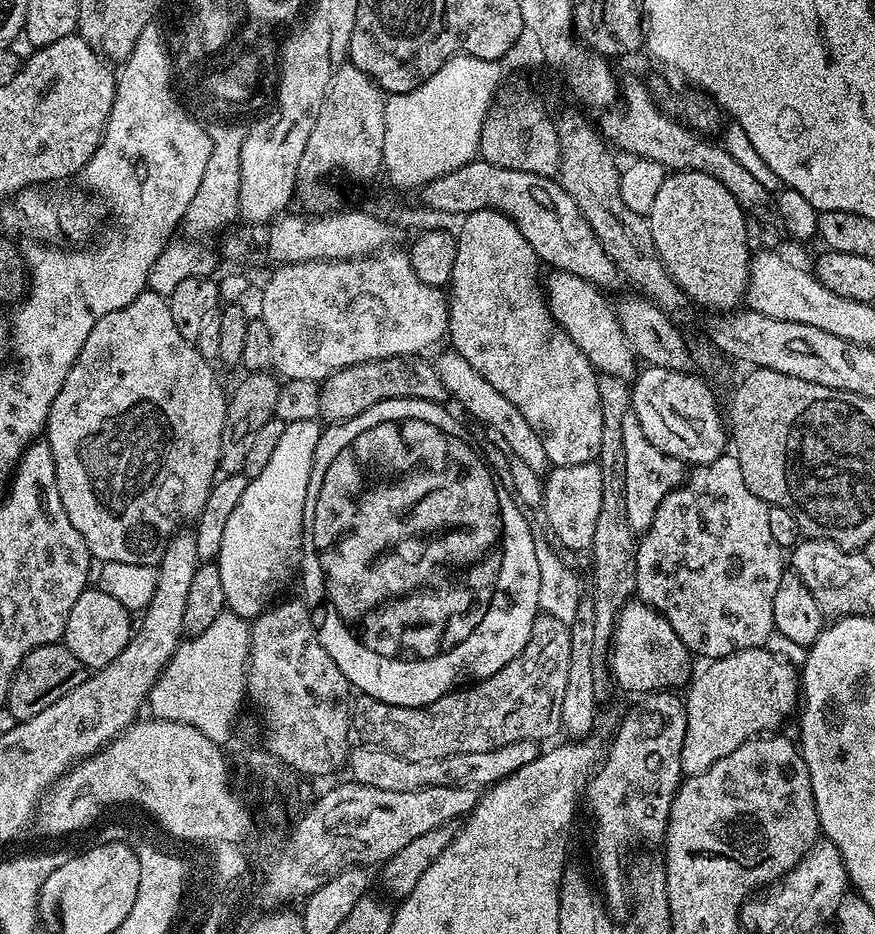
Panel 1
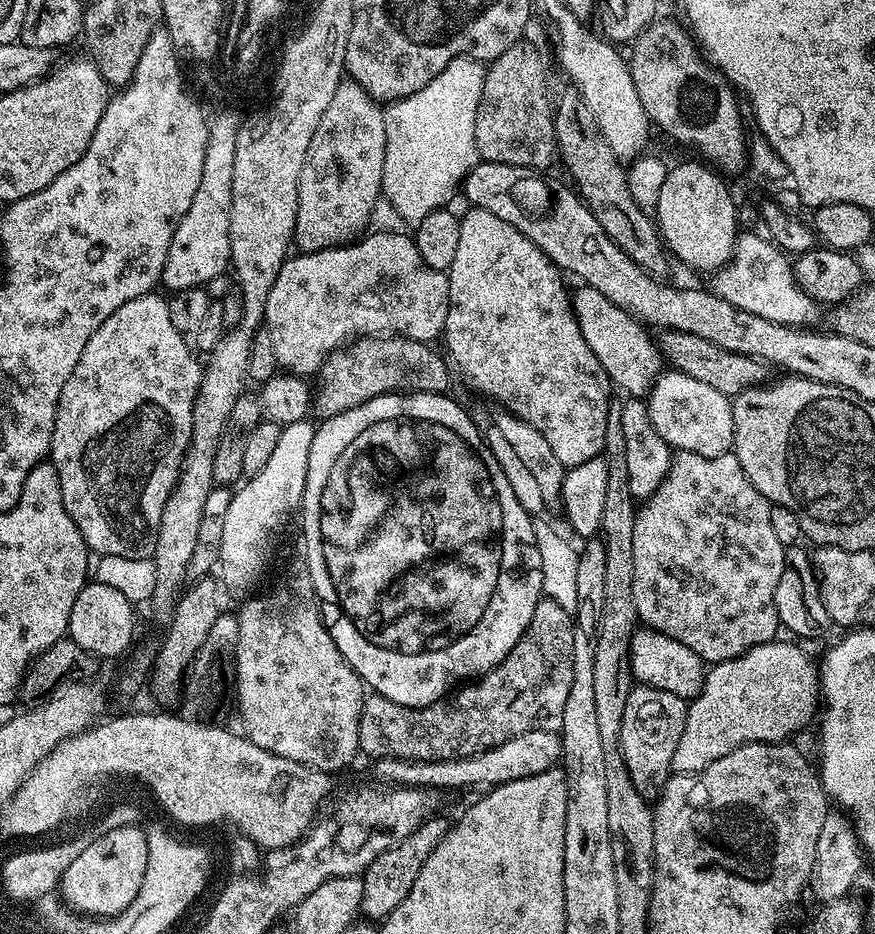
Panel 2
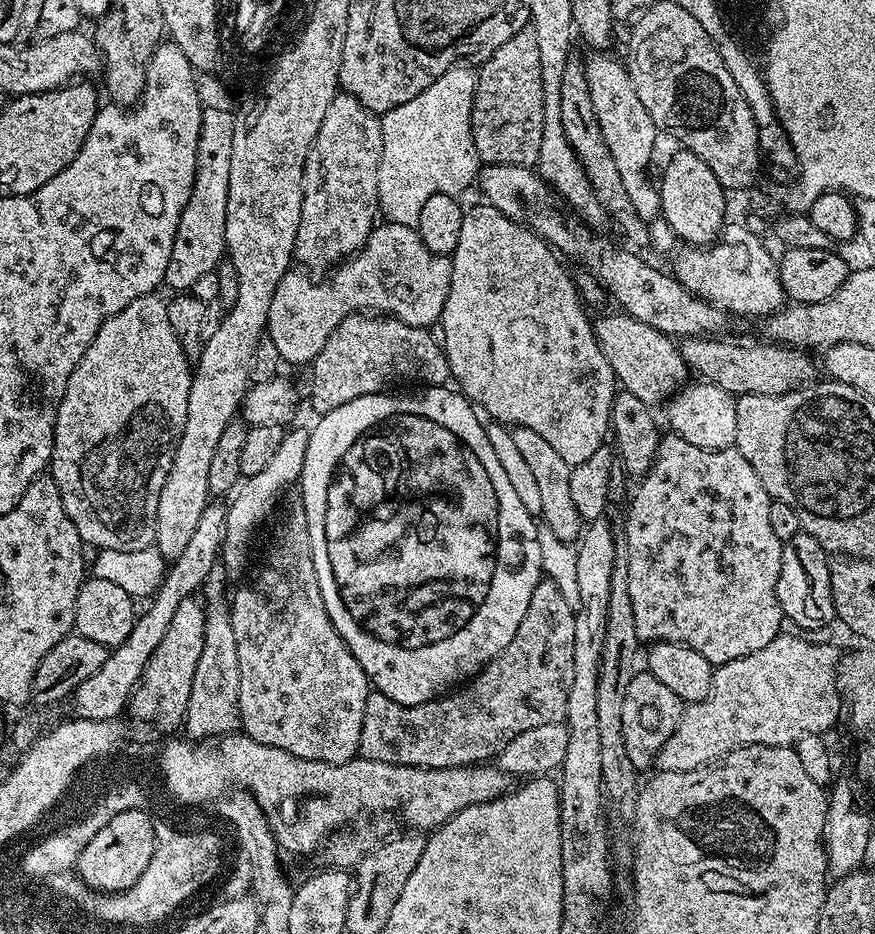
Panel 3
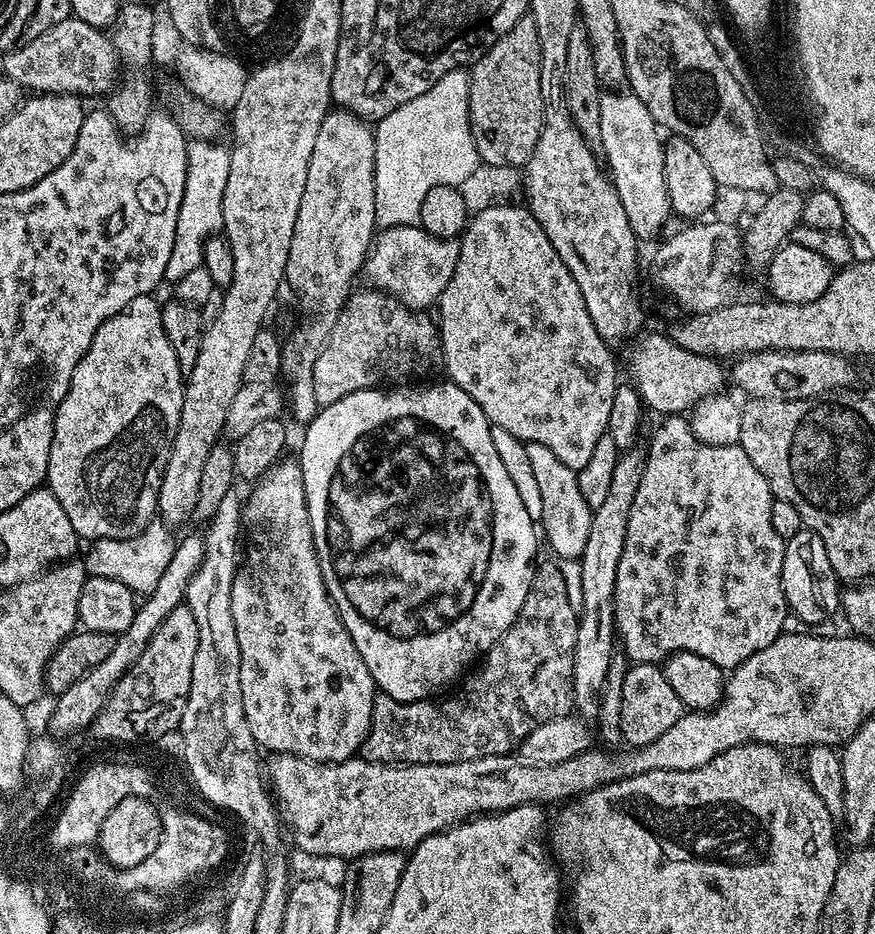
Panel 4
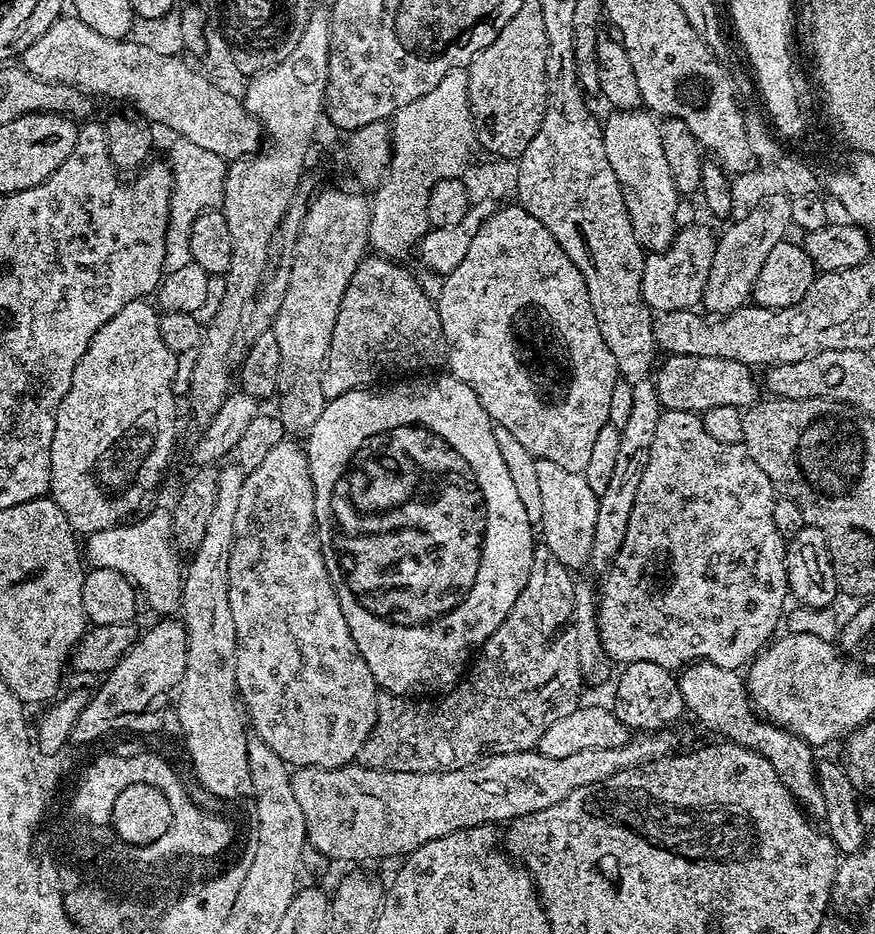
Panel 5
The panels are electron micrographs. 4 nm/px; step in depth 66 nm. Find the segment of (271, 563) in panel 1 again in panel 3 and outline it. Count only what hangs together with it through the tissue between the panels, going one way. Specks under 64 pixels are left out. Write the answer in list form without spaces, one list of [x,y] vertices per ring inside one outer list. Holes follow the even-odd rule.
[[[292,426],[287,429],[282,438],[282,443],[278,445],[278,450],[274,453],[274,458],[270,458],[270,463],[261,472],[247,477],[235,489],[234,495],[228,504],[226,514],[226,530],[224,531],[224,547],[222,549],[222,564],[224,562],[229,573],[236,572],[248,560],[248,543],[252,540],[252,535],[256,532],[256,527],[267,518],[272,512],[272,507],[280,500],[280,492],[284,492],[288,487],[295,485],[302,474],[302,466],[306,458],[306,446],[308,445],[309,429],[296,428]]]

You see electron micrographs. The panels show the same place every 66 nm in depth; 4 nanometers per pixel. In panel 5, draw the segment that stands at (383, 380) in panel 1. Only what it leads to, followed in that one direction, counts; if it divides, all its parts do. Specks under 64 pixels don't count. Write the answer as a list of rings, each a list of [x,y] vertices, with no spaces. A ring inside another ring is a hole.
[[[368,254],[358,270],[354,270],[354,278],[350,278],[350,286],[346,286],[346,294],[342,294],[342,306],[338,306],[338,318],[334,322],[334,334],[330,334],[330,350],[322,370],[325,401],[342,398],[342,394],[359,388],[371,389],[384,382],[379,380],[387,376],[408,378],[413,374],[427,373],[424,372],[427,368],[445,367],[448,351],[436,301],[425,292],[423,283],[415,280],[400,264],[403,263],[387,256]]]

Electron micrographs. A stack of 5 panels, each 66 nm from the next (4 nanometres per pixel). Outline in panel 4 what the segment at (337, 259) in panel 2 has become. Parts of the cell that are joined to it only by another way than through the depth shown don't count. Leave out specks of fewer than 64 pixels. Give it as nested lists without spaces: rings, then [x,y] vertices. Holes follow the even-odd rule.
[[[419,226],[386,228],[377,231],[372,246],[368,250],[368,256],[364,259],[362,276],[363,279],[368,279],[367,283],[371,287],[388,293],[399,304],[404,304],[413,310],[428,310],[431,304],[433,307],[439,301],[442,290],[446,290],[450,278],[454,278],[454,266],[458,266],[459,253],[459,239],[443,240],[437,236],[432,236],[427,230]]]

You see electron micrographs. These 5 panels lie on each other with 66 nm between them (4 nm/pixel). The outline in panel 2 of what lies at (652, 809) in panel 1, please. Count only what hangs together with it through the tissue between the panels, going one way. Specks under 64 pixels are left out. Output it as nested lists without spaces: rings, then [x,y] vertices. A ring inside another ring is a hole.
[[[645,684],[633,687],[630,698],[626,698],[626,714],[622,714],[620,731],[620,753],[624,755],[634,786],[645,797],[655,797],[667,782],[674,746],[678,746],[678,738],[682,738],[687,713],[688,704],[678,698],[678,694],[670,694]]]

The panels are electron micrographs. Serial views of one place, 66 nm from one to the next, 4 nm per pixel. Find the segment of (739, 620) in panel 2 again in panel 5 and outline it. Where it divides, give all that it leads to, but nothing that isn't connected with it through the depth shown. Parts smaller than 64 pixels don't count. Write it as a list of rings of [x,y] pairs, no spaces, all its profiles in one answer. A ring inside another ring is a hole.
[[[664,410],[661,411],[658,418],[658,430],[654,430],[654,446],[650,446],[650,462],[646,462],[646,470],[642,474],[642,483],[638,485],[638,498],[634,498],[634,510],[630,510],[630,522],[626,526],[626,538],[622,538],[622,546],[618,550],[618,554],[612,560],[607,572],[603,573],[602,580],[604,585],[600,588],[600,596],[598,595],[598,603],[596,606],[596,626],[598,634],[602,640],[602,646],[606,650],[606,654],[617,665],[623,666],[633,664],[634,662],[654,662],[663,668],[673,670],[683,669],[685,666],[695,664],[698,660],[708,660],[714,666],[726,666],[727,668],[743,669],[745,665],[756,659],[761,652],[764,651],[766,645],[777,635],[776,627],[781,627],[782,621],[786,616],[786,607],[784,603],[790,600],[788,591],[788,549],[786,547],[786,538],[778,530],[778,526],[774,526],[774,502],[778,499],[776,490],[773,488],[770,478],[763,470],[758,467],[758,462],[754,462],[754,458],[750,458],[750,454],[744,449],[743,443],[727,444],[726,442],[718,442],[718,438],[713,438],[710,430],[706,430],[703,419],[695,412],[687,412],[686,410]]]

